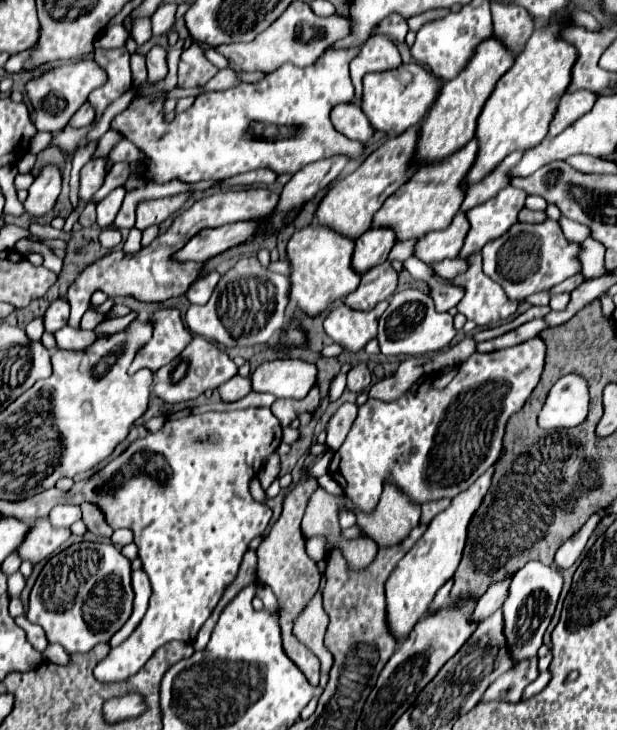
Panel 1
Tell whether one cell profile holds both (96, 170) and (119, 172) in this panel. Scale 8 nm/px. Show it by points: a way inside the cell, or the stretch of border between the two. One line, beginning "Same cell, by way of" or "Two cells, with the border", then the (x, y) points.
Two cells, with the border (90, 201), (103, 186), (108, 168)

